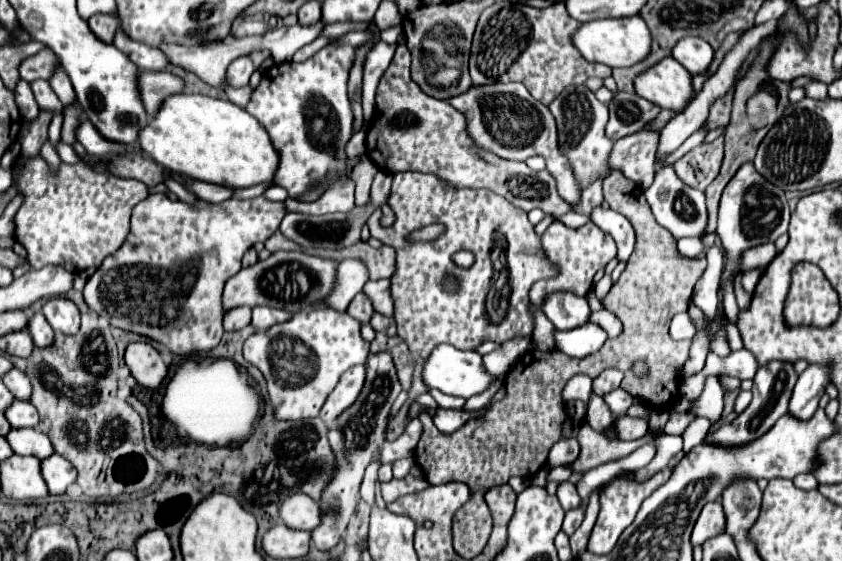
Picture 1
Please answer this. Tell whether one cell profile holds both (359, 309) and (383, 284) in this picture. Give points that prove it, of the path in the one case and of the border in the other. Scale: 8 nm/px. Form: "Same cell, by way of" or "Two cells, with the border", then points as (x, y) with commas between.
Two cells, with the border (362, 292), (364, 295), (367, 295), (370, 298), (373, 308), (375, 309), (375, 312)

